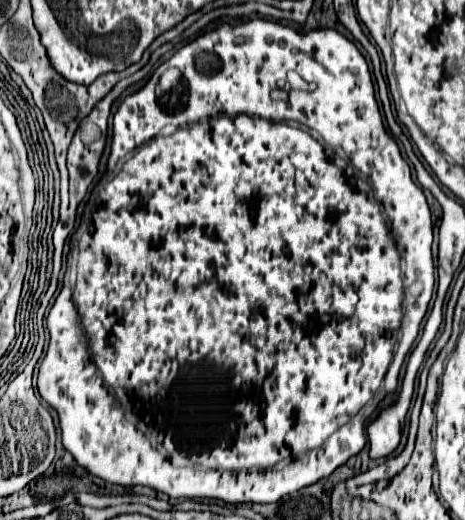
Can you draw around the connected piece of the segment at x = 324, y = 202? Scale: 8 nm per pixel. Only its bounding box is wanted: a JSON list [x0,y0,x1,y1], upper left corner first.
[38,18,434,504]

